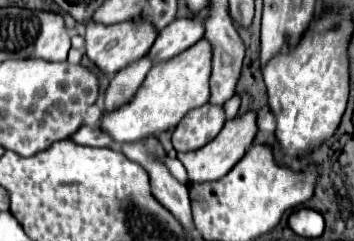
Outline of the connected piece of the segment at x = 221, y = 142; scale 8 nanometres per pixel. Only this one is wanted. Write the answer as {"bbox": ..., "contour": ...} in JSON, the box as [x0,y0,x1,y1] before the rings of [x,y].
{"bbox":[178,113,256,185],"contour":[[[246,113],[242,117],[226,121],[224,129],[216,135],[216,139],[212,139],[202,149],[198,149],[194,153],[178,153],[178,159],[182,161],[182,165],[188,171],[188,185],[216,181],[216,179],[224,177],[242,159],[242,155],[246,153],[248,145],[254,139],[254,135],[256,135],[256,113]]]}

